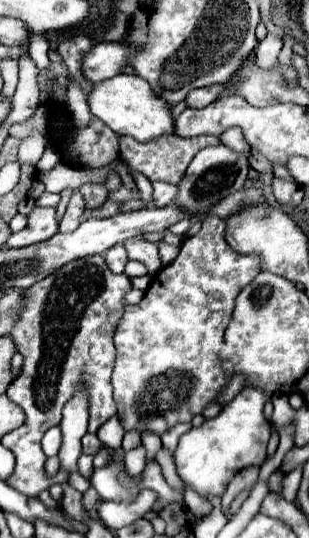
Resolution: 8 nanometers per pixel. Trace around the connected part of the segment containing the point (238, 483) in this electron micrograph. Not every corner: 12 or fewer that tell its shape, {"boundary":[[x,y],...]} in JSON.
{"boundary":[[258,467],[246,471],[230,481],[221,497],[222,511],[226,514],[242,491],[254,489],[258,483]]}

